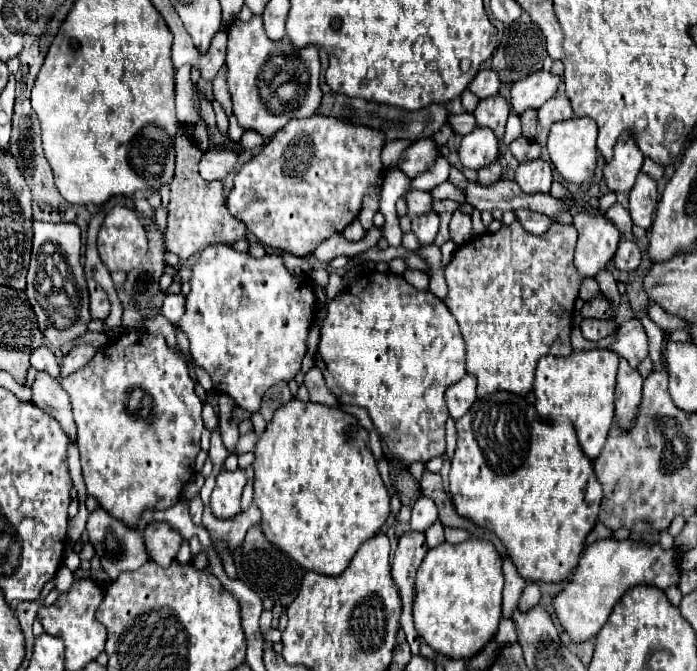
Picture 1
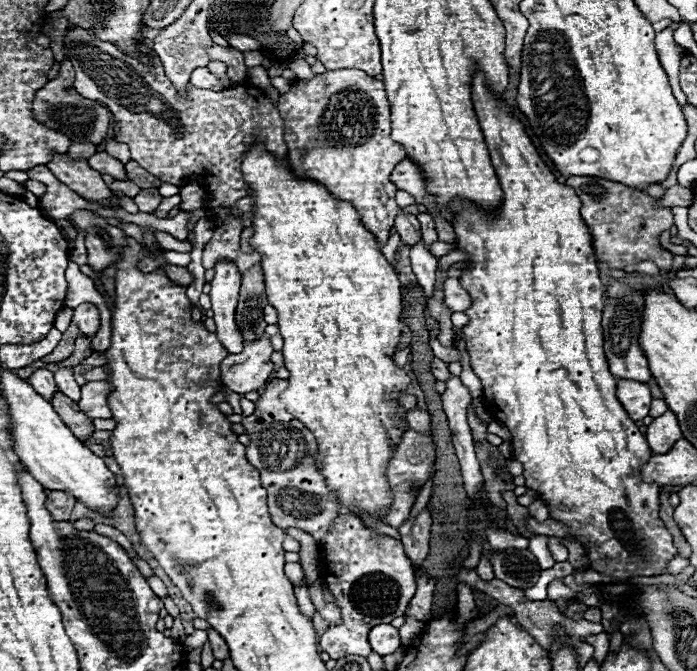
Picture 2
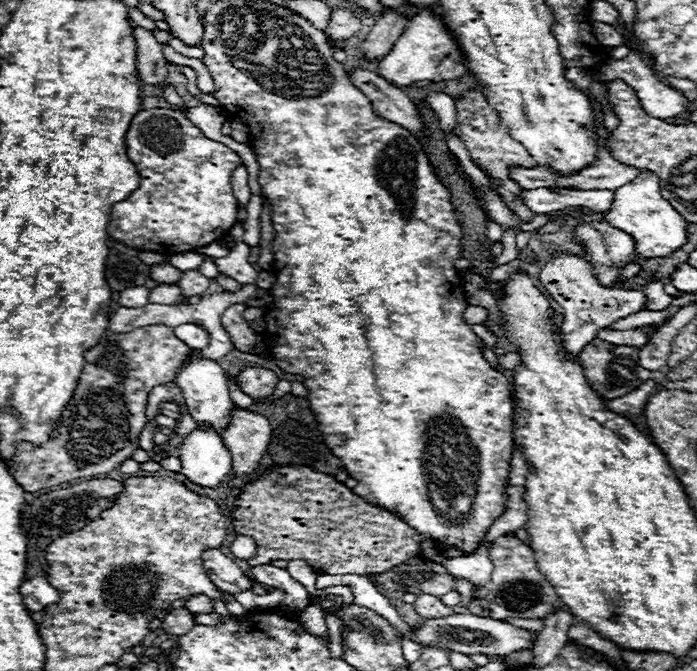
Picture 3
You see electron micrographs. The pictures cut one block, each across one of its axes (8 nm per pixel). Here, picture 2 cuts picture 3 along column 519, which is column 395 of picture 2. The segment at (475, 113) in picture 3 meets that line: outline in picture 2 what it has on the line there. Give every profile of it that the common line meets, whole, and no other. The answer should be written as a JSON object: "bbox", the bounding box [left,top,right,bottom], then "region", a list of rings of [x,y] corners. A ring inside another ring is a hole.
{"bbox":[278,68,406,244],"region":[[[344,68],[328,70],[312,80],[296,80],[288,94],[278,100],[280,116],[284,118],[284,138],[288,144],[288,164],[300,178],[310,178],[324,184],[340,200],[352,202],[358,210],[362,224],[376,236],[382,244],[388,242],[390,230],[394,226],[394,216],[400,212],[396,204],[396,186],[390,182],[394,166],[406,158],[406,150],[390,140],[390,104],[386,100],[384,84],[362,70]]]}

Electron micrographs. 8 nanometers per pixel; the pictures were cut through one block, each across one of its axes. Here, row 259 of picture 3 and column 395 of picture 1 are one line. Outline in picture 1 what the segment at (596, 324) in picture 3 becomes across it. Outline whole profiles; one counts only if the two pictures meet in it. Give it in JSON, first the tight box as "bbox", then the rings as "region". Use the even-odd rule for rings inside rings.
{"bbox":[392,530,428,654],"region":[[[412,530],[400,538],[398,548],[394,552],[394,560],[392,560],[392,578],[402,596],[400,624],[406,632],[406,642],[410,644],[412,654],[418,654],[418,646],[422,642],[422,638],[418,636],[418,632],[414,630],[414,624],[412,624],[412,594],[414,594],[412,586],[414,586],[416,570],[422,564],[426,552],[428,552],[428,546],[426,546],[424,534]]]}

